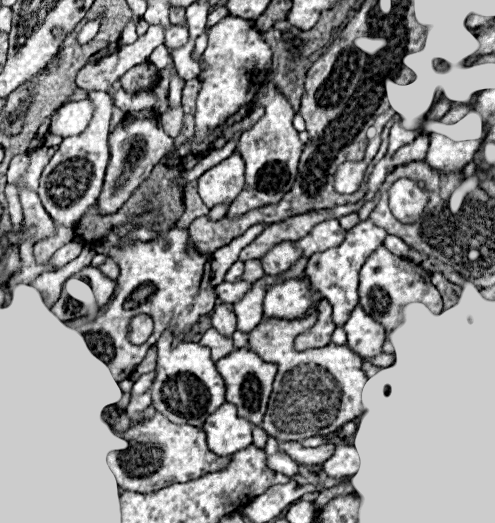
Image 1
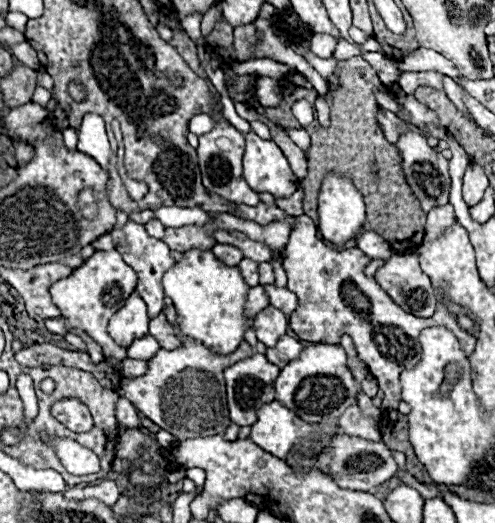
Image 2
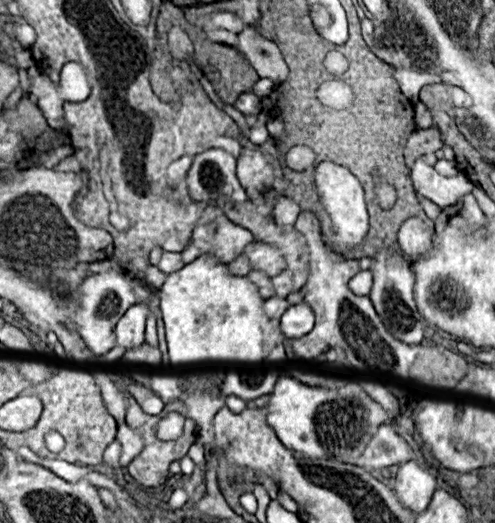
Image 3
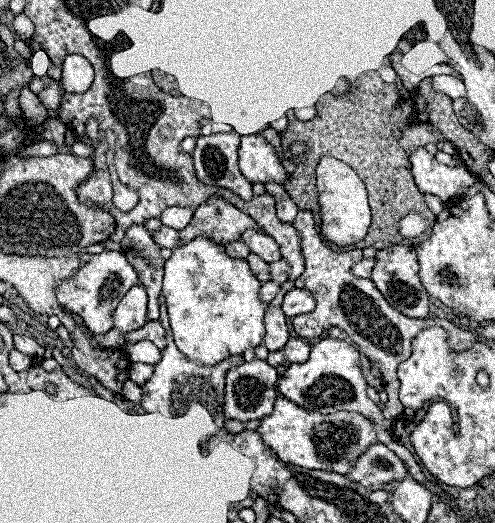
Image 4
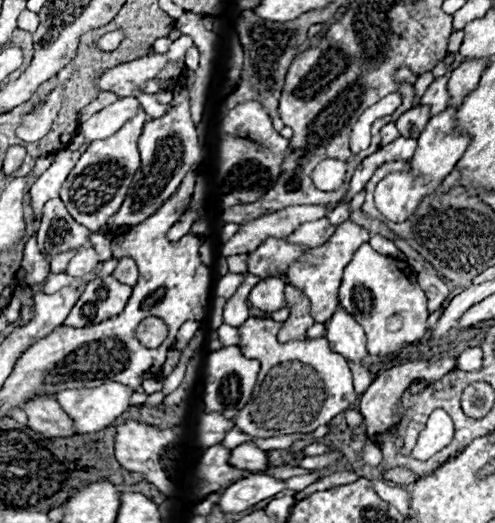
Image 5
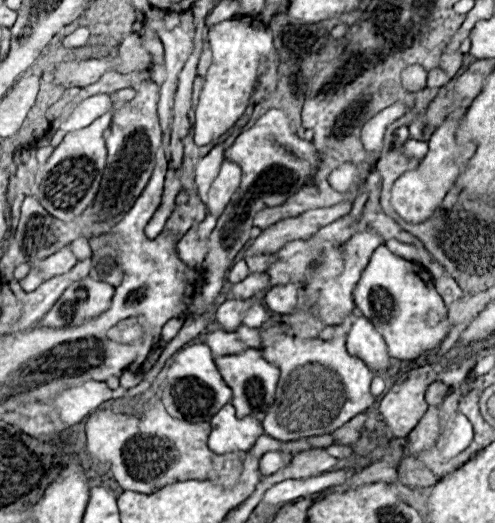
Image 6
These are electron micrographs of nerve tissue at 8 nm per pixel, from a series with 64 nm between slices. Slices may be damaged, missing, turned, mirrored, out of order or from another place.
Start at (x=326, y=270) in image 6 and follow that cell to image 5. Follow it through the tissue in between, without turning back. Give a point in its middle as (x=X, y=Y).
(x=272, y=260)

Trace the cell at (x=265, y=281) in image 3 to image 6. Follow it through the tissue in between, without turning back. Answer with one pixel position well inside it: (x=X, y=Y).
(x=258, y=263)

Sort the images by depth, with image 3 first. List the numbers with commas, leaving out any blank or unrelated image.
3, 4, 2, 1, 5, 6

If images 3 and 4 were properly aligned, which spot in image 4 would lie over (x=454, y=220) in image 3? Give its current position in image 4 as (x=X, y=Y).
(x=455, y=210)

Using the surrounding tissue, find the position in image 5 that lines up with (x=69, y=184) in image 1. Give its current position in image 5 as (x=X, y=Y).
(x=96, y=188)

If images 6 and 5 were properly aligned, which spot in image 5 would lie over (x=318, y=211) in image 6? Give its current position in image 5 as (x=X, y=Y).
(x=301, y=209)

